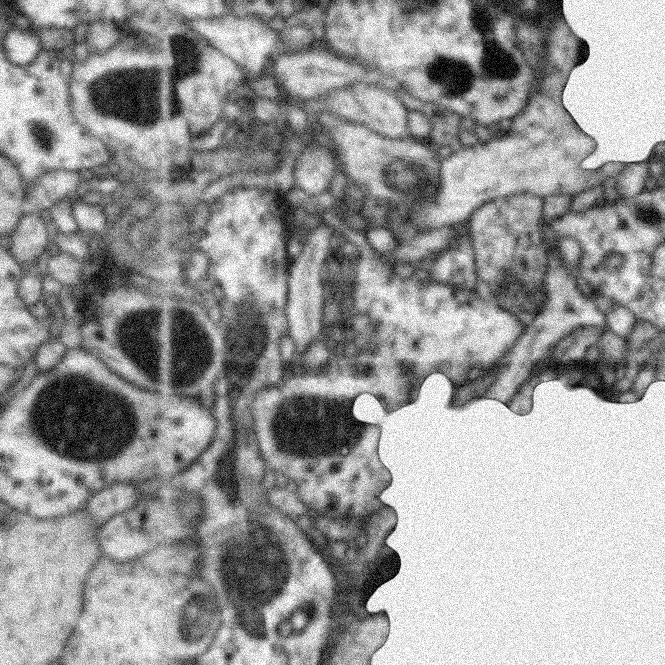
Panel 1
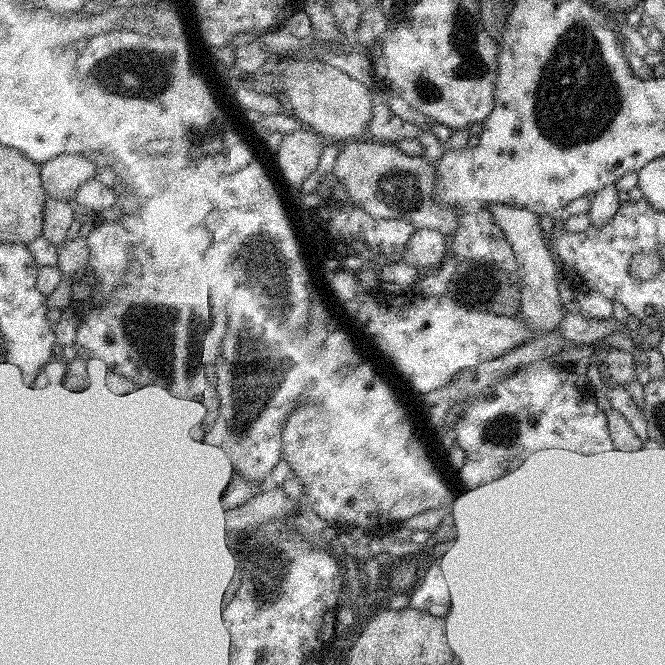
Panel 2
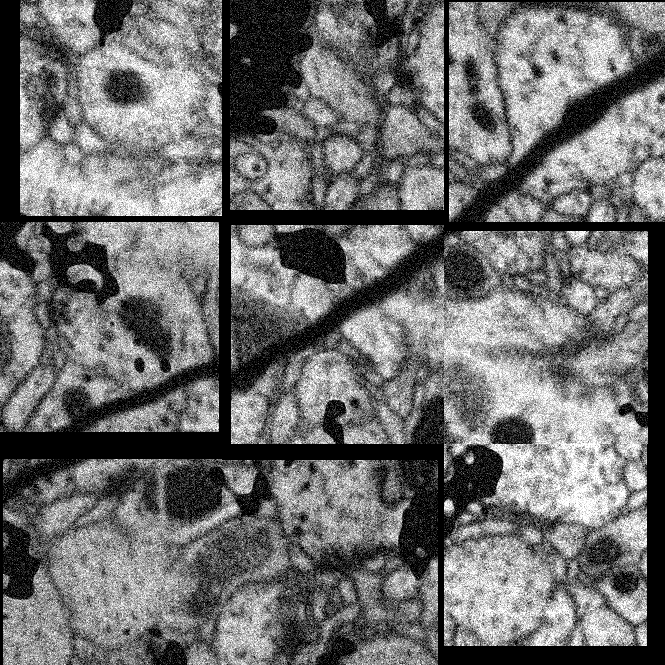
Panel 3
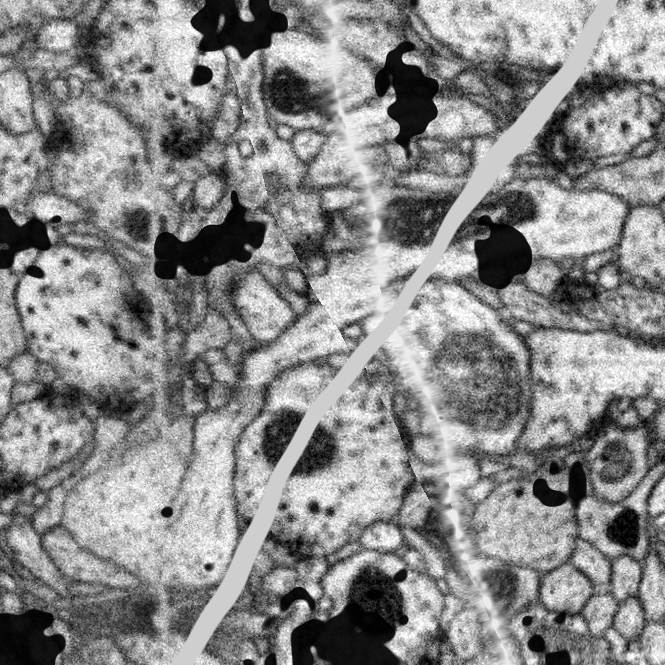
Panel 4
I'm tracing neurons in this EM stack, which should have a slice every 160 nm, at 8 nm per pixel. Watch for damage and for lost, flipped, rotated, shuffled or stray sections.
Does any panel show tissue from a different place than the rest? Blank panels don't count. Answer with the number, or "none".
none

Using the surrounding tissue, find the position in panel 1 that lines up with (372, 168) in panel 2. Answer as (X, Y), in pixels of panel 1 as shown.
(394, 163)

